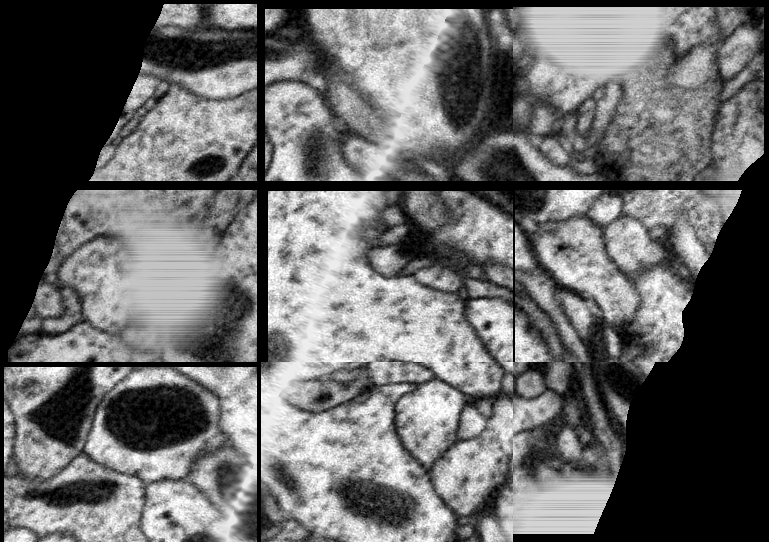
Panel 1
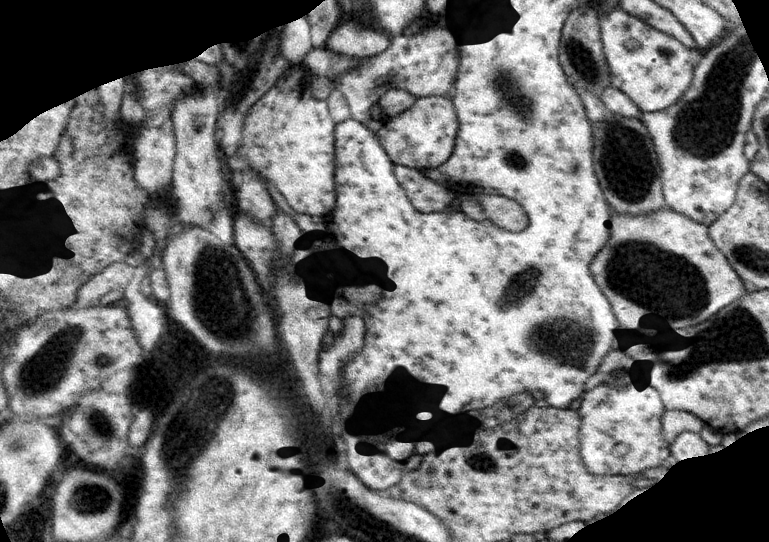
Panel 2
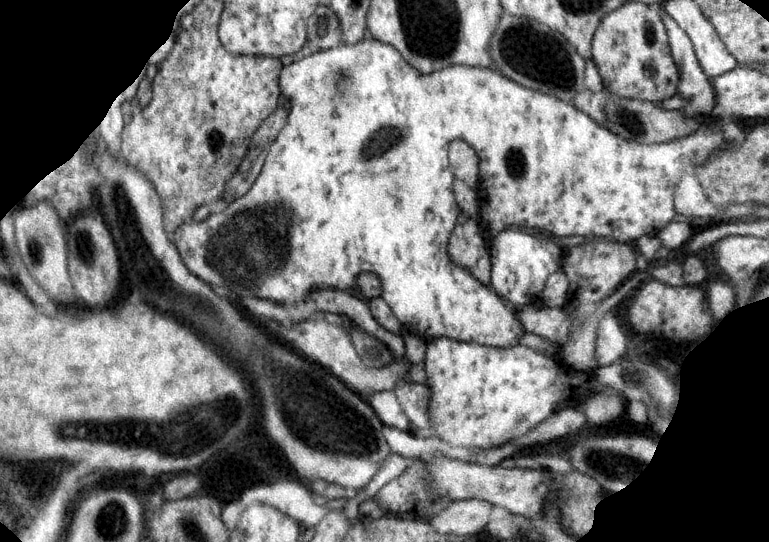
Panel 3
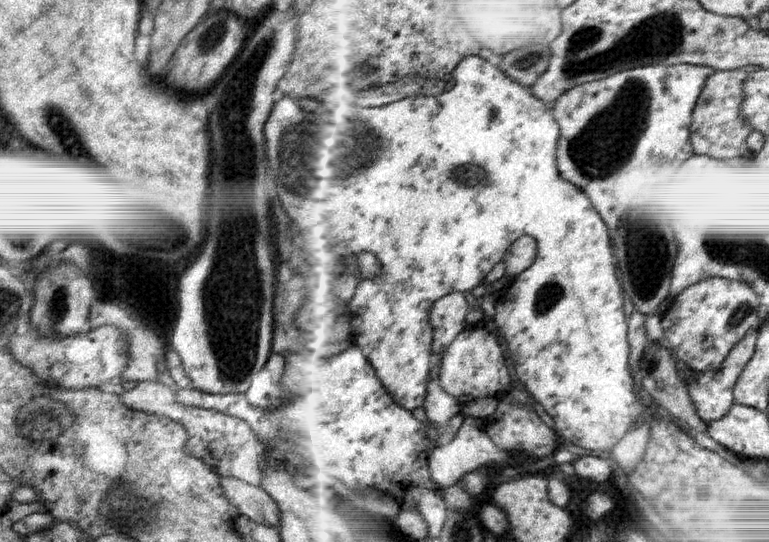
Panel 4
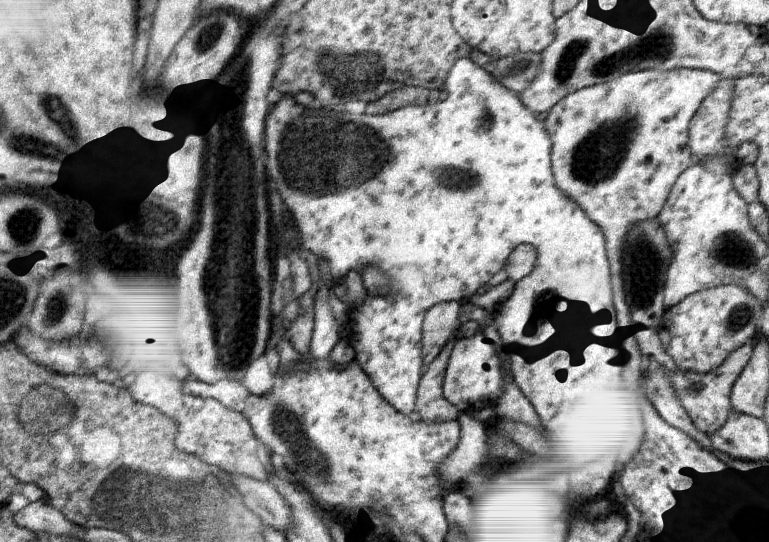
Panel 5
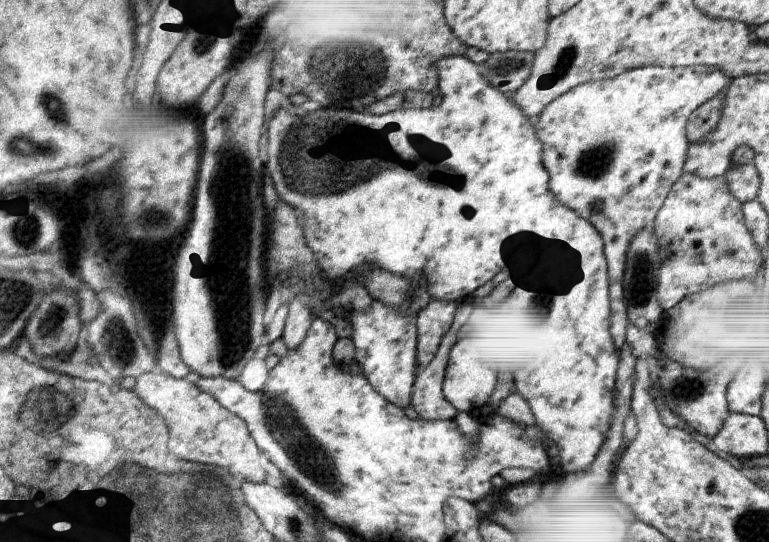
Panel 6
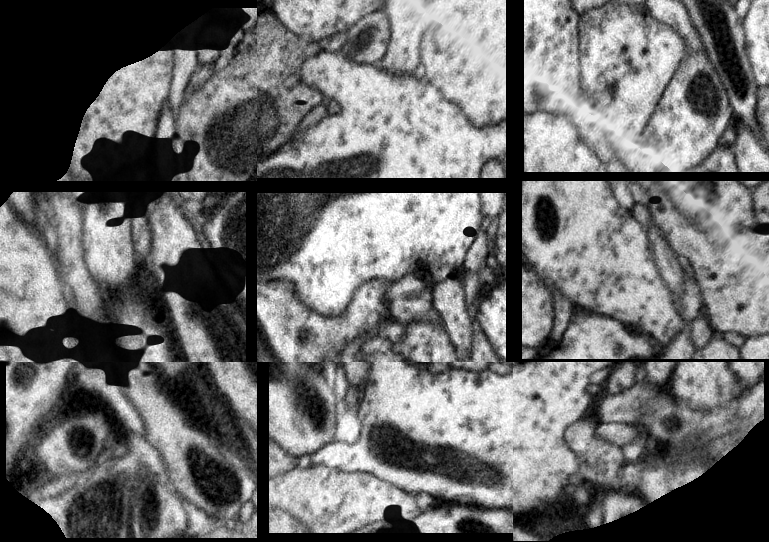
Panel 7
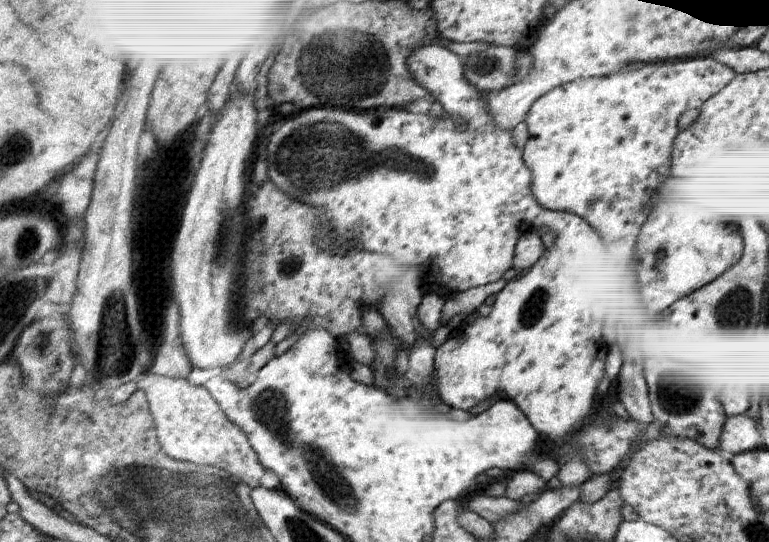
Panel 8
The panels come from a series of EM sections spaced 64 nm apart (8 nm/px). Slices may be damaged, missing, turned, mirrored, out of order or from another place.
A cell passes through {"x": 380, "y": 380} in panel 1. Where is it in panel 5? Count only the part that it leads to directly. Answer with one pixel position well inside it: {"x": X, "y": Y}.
{"x": 440, "y": 322}

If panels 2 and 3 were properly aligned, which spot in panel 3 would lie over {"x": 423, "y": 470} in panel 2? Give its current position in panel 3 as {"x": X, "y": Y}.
{"x": 196, "y": 196}

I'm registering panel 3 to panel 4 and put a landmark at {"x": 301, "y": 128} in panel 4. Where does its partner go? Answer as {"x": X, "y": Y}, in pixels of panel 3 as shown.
{"x": 214, "y": 243}

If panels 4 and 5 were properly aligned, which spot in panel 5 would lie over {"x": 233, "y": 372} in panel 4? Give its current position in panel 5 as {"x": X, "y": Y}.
{"x": 233, "y": 364}

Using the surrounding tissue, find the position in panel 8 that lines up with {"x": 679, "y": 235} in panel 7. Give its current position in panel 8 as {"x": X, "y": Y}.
{"x": 637, "y": 396}

